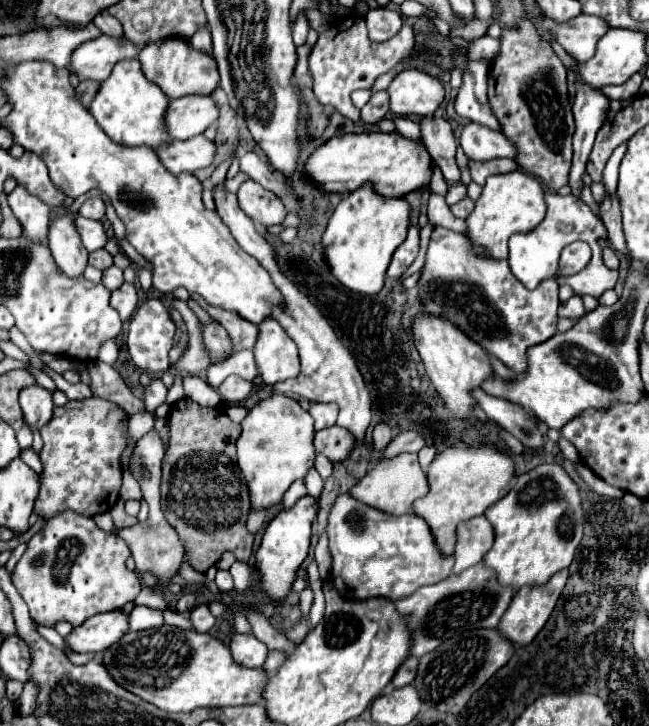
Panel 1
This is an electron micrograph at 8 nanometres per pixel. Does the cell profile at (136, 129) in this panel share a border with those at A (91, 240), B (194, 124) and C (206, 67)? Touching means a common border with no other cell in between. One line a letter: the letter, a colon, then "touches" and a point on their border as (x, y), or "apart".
A: apart
B: touches (165, 122)
C: touches (150, 81)

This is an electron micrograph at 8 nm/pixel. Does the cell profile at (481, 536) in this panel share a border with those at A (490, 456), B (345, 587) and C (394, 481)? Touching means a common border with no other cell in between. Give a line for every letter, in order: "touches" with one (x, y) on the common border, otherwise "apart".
A: touches (456, 529)
B: touches (453, 563)
C: apart

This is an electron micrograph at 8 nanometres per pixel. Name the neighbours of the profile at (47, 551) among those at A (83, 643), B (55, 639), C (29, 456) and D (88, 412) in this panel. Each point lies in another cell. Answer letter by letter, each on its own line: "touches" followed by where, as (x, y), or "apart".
A: touches (96, 614)
B: touches (45, 625)
C: apart
D: touches (72, 510)

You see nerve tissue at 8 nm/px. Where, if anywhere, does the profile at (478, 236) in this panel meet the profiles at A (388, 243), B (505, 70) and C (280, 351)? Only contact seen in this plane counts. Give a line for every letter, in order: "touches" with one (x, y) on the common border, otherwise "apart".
A: apart
B: touches (534, 176)
C: apart

